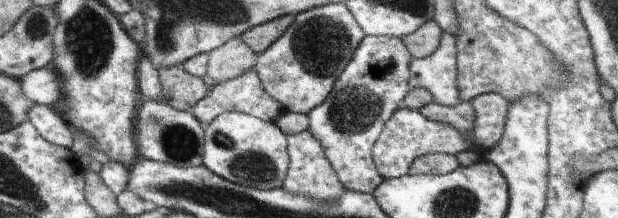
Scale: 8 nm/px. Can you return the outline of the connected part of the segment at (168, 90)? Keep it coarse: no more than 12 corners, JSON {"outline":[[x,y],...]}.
{"outline":[[179,65],[159,68],[161,100],[190,111],[211,85]]}

